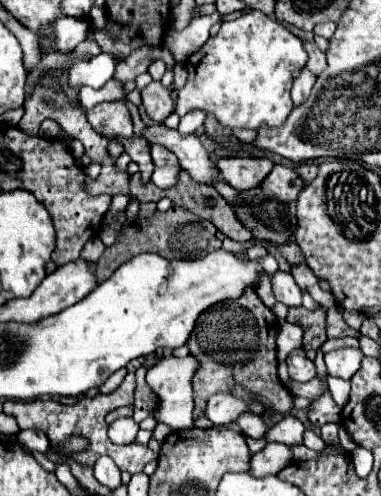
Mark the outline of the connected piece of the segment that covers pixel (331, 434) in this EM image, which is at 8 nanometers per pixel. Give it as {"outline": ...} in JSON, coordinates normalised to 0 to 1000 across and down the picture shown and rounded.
{"outline":[[[856,853],[840,865],[840,879],[861,897],[890,897],[890,853]]]}

